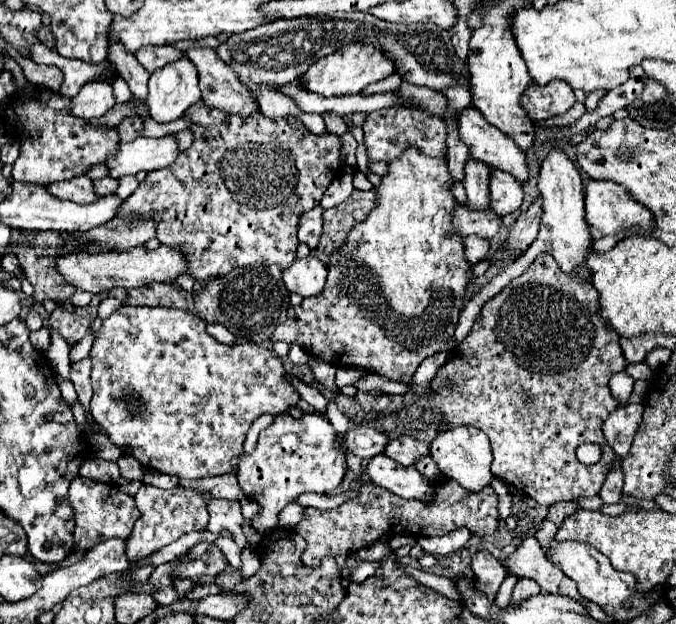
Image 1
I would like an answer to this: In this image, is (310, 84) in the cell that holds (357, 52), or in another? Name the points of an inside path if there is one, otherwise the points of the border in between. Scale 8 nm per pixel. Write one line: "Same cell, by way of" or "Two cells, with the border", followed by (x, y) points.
Same cell, by way of (354, 51), (338, 83)

